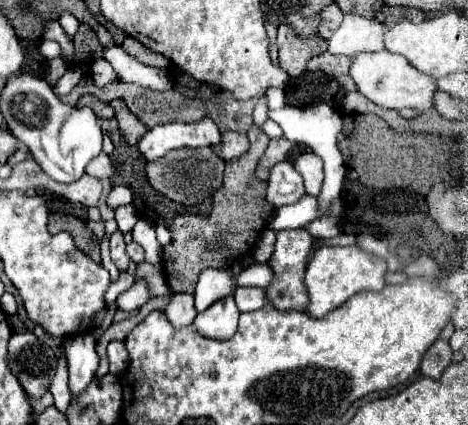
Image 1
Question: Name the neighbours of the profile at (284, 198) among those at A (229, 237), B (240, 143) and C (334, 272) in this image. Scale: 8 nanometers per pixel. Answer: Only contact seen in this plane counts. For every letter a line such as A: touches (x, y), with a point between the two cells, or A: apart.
A: touches (266, 198)
B: apart
C: apart

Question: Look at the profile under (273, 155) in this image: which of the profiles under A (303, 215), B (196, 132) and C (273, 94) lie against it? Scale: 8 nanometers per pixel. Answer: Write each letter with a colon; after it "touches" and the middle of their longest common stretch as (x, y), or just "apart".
A: apart
B: apart
C: apart

